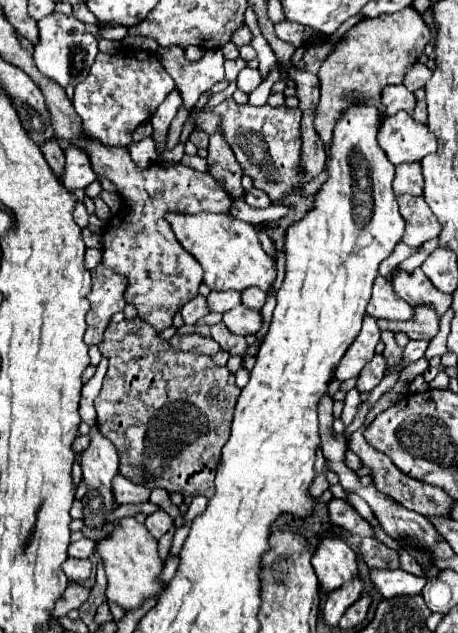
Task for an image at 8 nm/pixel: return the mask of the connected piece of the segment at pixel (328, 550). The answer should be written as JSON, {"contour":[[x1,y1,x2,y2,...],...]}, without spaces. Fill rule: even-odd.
{"contour":[[339,536,323,538,311,562,325,594,351,582,357,574,357,554]]}

